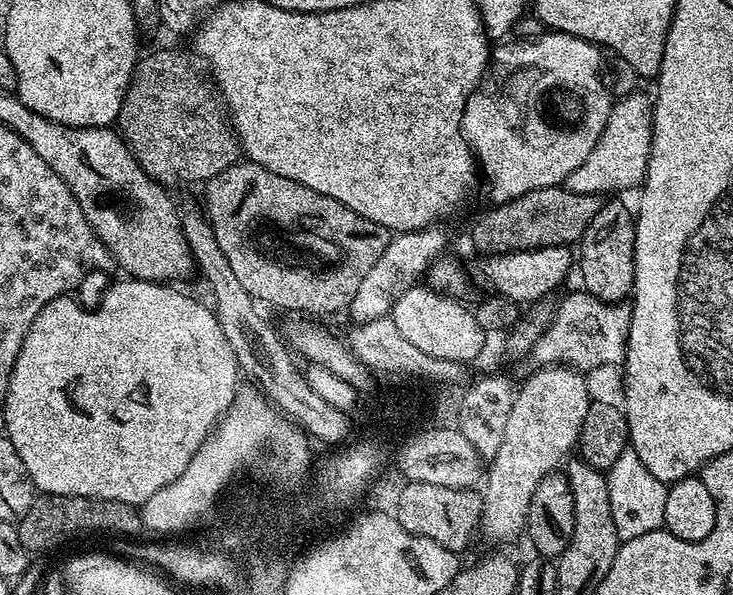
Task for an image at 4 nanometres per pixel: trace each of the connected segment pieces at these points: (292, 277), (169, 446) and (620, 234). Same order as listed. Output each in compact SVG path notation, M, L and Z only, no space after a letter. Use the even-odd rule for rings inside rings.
M251 162L231 164L226 170L222 170L222 174L207 181L205 188L208 188L204 192L204 204L208 207L206 219L212 223L214 238L218 238L218 246L222 254L226 254L226 259L234 269L238 282L242 282L242 286L252 295L253 300L261 305L269 304L272 308L300 312L296 314L303 314L308 318L324 318L320 316L332 316L335 312L343 313L358 291L358 282L362 282L362 278L366 278L366 273L370 271L370 266L374 266L374 262L382 258L382 250L386 250L390 239L388 229L378 226L378 222L370 222L370 218L362 218L362 214L354 214L354 210L342 206L342 202L334 202L334 198L326 198L326 194L318 194L318 190L310 190L310 186L302 186L290 178L282 178L282 174L274 174Z
M123 278L104 297L100 300L100 305L97 306L93 312L87 312L82 305L76 300L71 300L71 295L65 294L59 296L57 300L52 300L45 306L38 314L38 318L34 318L34 322L30 326L30 330L26 334L26 338L22 342L22 350L18 354L18 358L14 362L14 370L10 374L10 382L8 383L8 393L2 402L4 408L4 428L10 442L14 444L14 449L17 450L18 457L22 458L22 463L26 466L30 479L35 487L41 493L49 496L85 496L86 498L98 498L99 500L113 500L114 502L126 502L127 504L134 504L143 506L150 498L150 494L158 494L158 490L162 490L162 486L166 486L170 482L174 482L182 474L182 470L186 470L186 466L190 466L190 458L194 458L194 454L200 447L203 446L204 441L212 435L215 427L220 422L220 417L227 412L228 407L232 405L232 400L238 391L236 379L241 379L242 373L240 365L236 363L234 358L234 350L230 350L230 342L226 342L226 334L222 334L222 326L218 322L215 311L211 307L208 308L204 304L199 304L192 296L187 296L184 292L179 292L176 286L169 286L164 282L157 282L155 280L138 280L135 278Z
M618 200L605 201L591 219L590 226L583 232L578 242L576 266L582 278L583 291L592 297L608 303L621 303L633 292L636 267L634 250L636 249L636 228L633 213ZM580 248L580 252L579 252Z

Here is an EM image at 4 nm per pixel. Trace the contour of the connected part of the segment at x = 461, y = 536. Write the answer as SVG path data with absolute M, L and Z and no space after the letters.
M408 482L405 488L396 496L396 509L394 515L396 521L410 534L425 536L442 546L446 546L451 552L463 553L462 550L472 536L472 530L480 521L482 511L482 496L479 491L466 488L447 488L446 486L434 486L430 482Z

